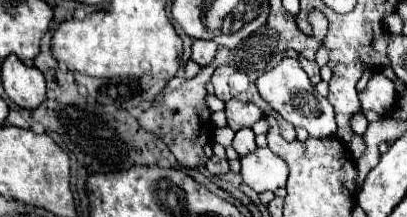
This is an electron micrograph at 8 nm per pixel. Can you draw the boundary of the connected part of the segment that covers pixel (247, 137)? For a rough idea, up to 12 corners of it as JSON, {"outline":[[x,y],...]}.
{"outline":[[249,127],[237,131],[233,147],[245,157],[255,145],[255,133]]}

